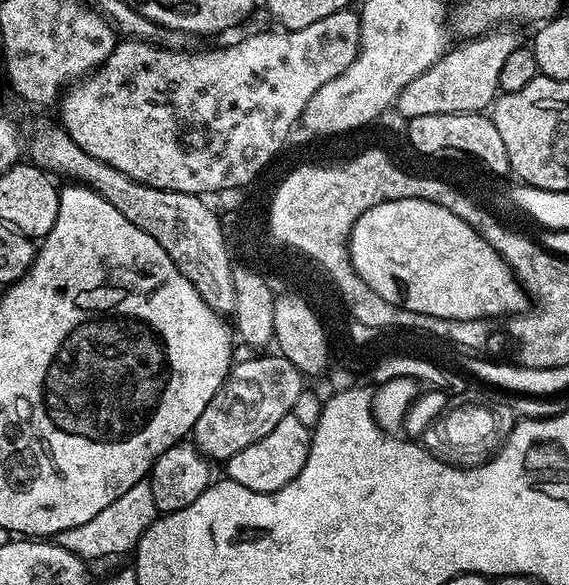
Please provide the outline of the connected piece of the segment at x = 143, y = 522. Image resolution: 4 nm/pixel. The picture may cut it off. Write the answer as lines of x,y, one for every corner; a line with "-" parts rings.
141,482
130,486
126,494
114,498
114,502
110,502
106,510
94,514
90,522
82,522
82,526
62,530
54,537
54,540
66,550
81,556
85,562
93,562
92,560
100,560
103,556
120,556
123,552
131,553
142,538
142,534
157,518
154,494
147,482

